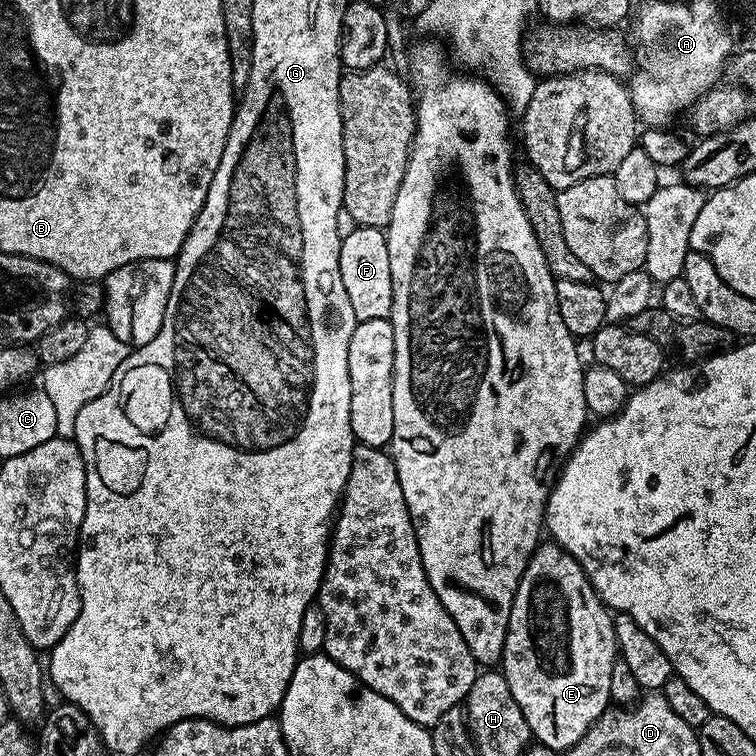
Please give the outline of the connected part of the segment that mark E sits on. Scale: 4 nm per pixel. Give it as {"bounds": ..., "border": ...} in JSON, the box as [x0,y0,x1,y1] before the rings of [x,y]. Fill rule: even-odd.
{"bounds":[502,542,618,754],"border":[[[544,542],[532,553],[530,562],[518,582],[518,590],[514,594],[514,606],[510,610],[510,622],[506,630],[506,642],[504,643],[504,654],[502,657],[502,671],[506,682],[510,686],[510,694],[514,694],[514,702],[522,710],[526,718],[529,730],[532,731],[532,740],[537,745],[554,750],[558,754],[567,753],[569,748],[576,745],[594,726],[594,722],[603,712],[608,711],[612,696],[612,671],[618,668],[618,649],[616,646],[616,625],[613,613],[608,605],[600,601],[600,596],[594,590],[594,586],[589,582],[588,575],[582,570],[582,566],[576,561],[565,548],[560,547],[555,542]]]}

